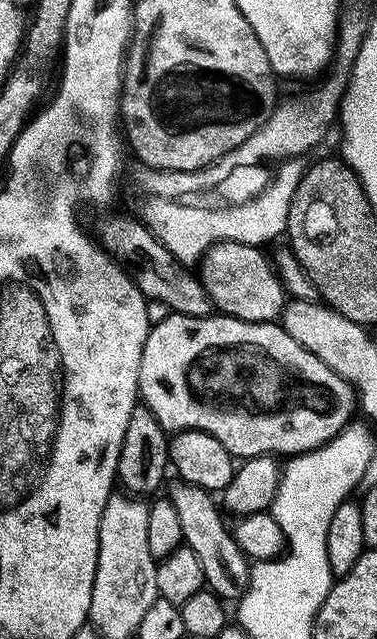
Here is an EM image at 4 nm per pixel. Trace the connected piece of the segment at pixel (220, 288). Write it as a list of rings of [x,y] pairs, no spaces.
[[[222,242],[210,249],[201,266],[203,276],[201,283],[205,293],[209,295],[214,307],[226,317],[243,320],[247,323],[276,323],[287,305],[287,293],[284,281],[275,274],[268,260],[261,255],[258,247],[247,246],[235,242]]]

